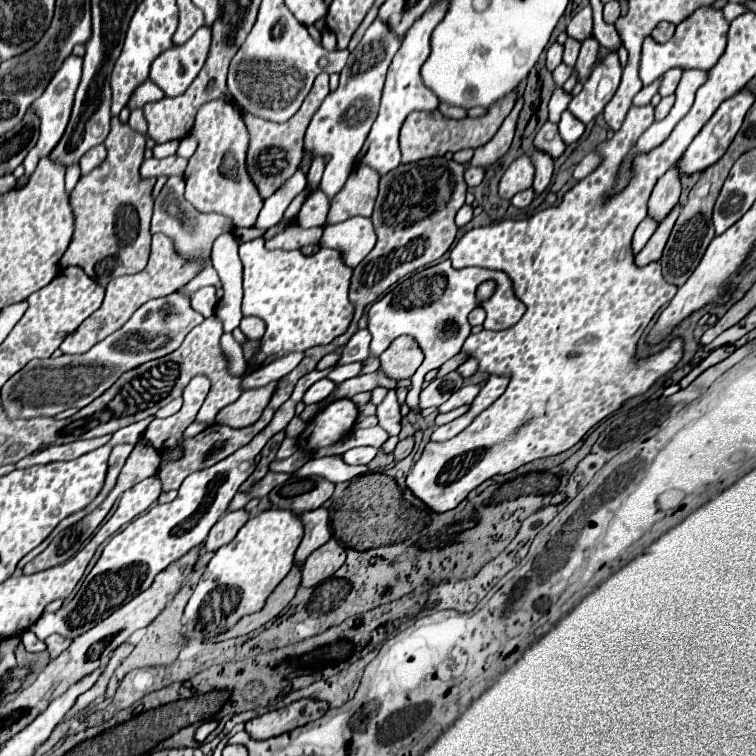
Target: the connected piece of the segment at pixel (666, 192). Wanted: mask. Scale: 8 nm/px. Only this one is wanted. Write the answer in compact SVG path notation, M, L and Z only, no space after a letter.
M671 167L653 187L653 193L647 201L647 215L655 223L661 223L667 217L667 213L677 205L679 193L681 193L681 181L677 171Z

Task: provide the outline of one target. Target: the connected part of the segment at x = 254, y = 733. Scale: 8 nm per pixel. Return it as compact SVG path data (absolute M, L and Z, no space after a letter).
M299 699L299 701L295 701L295 703L291 703L283 709L269 711L265 715L259 715L259 717L251 719L249 723L245 723L245 731L253 739L277 737L281 733L293 731L295 727L301 727L309 721L315 721L315 719L323 717L327 709L329 709L329 705L325 701Z

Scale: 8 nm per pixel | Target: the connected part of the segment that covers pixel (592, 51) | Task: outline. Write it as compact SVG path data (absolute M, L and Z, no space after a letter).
M589 37L587 41L583 41L581 45L581 53L579 53L579 59L575 63L575 75L577 75L577 81L587 81L589 75L591 75L591 69L597 61L597 51L599 51L599 43L595 37Z

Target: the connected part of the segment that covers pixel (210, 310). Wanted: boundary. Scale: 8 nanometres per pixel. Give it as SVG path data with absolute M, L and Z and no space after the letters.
M207 286L190 295L190 303L194 310L203 314L205 318L214 314L215 306L219 302L216 296L216 289L213 286Z

